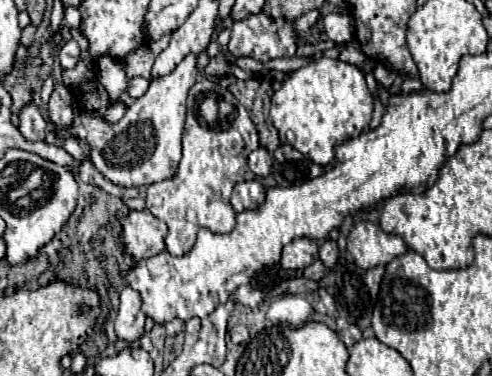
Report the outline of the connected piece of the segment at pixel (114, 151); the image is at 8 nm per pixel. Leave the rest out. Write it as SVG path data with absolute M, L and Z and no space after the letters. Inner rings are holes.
M188 54L170 74L152 78L148 92L140 96L118 124L106 124L100 116L78 114L72 126L60 130L62 138L78 136L92 144L94 168L116 186L148 186L152 182L174 176L180 162L180 138L186 120L186 96L198 78L196 54Z

